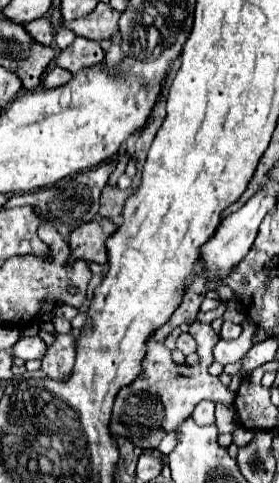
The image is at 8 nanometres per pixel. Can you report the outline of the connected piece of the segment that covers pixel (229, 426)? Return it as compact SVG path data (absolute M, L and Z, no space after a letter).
M219 403L215 407L215 425L217 425L219 433L231 433L237 429L237 417L229 407Z

